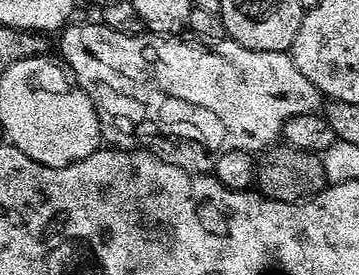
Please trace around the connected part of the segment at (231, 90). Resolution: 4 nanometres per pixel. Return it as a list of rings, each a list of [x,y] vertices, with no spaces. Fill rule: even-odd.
[[[69,23],[60,30],[61,54],[60,60],[68,66],[73,73],[74,79],[94,104],[95,111],[98,112],[99,123],[101,124],[101,139],[106,146],[115,149],[144,149],[150,153],[156,153],[162,161],[179,166],[180,169],[188,169],[190,173],[208,174],[212,170],[213,164],[227,151],[247,151],[254,155],[260,154],[269,148],[284,134],[285,123],[295,119],[295,115],[307,115],[318,112],[323,105],[323,94],[295,67],[292,56],[288,52],[279,51],[255,51],[243,47],[237,41],[215,41],[206,43],[196,39],[184,41],[181,35],[162,35],[142,31],[140,33],[124,33],[113,30],[111,27],[96,23],[96,25],[73,25]]]

